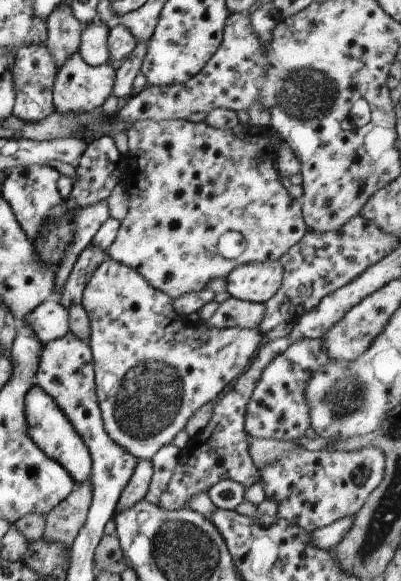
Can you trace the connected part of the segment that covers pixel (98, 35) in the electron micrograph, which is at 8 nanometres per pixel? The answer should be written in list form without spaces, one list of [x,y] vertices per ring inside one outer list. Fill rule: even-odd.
[[[101,21],[83,25],[77,52],[87,65],[98,66],[109,61],[106,42],[108,31],[108,27]]]

